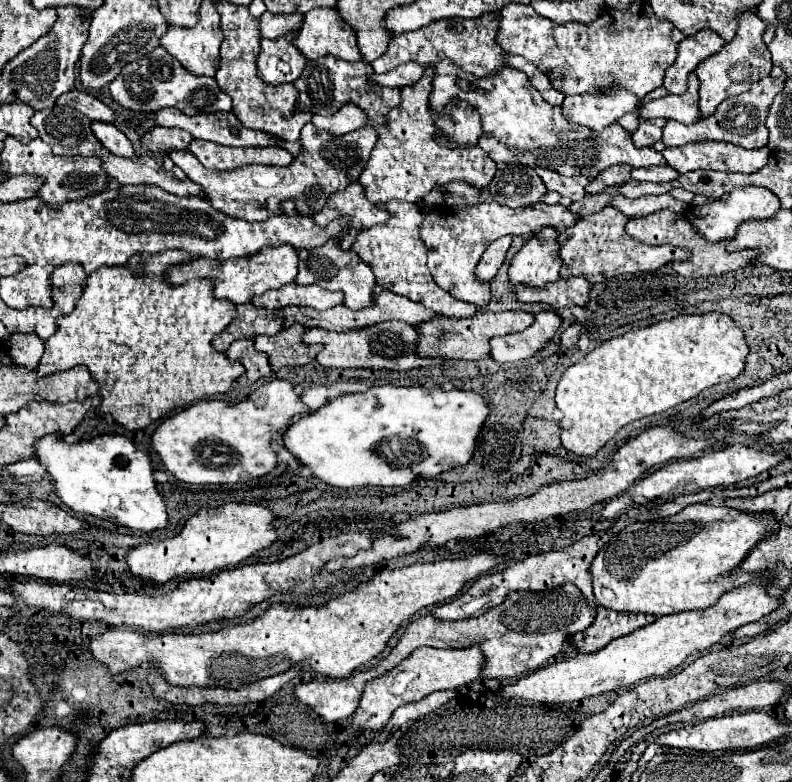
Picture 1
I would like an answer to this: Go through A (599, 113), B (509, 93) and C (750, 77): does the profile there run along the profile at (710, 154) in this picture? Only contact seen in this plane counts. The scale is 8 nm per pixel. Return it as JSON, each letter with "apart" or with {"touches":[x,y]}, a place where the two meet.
{"A":"apart","B":{"touches":[663,158]},"C":"apart"}

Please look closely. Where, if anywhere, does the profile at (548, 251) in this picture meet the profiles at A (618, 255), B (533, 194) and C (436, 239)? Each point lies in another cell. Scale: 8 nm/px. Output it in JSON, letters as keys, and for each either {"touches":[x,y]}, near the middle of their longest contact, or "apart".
{"A":{"touches":[558,254]},"B":"apart","C":{"touches":[544,227]}}

